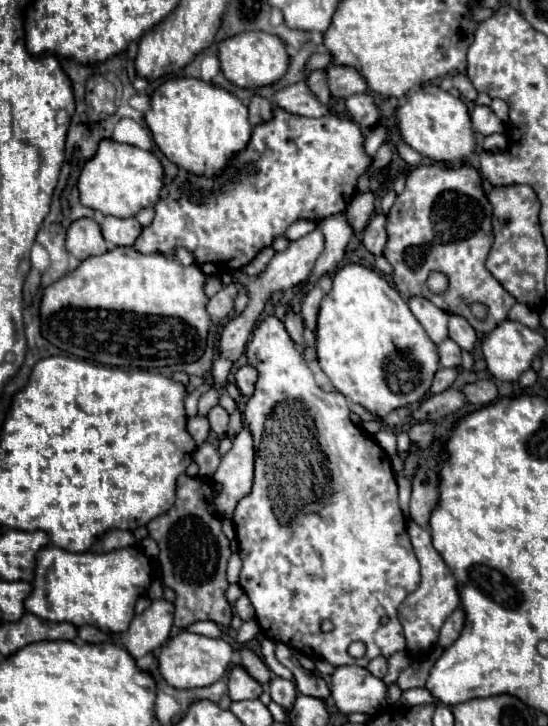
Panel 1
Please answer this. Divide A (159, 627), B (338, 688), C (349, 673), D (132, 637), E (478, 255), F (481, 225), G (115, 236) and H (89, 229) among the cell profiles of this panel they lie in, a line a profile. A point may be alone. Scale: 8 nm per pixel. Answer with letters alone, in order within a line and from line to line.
A D
B C
E F
G
H

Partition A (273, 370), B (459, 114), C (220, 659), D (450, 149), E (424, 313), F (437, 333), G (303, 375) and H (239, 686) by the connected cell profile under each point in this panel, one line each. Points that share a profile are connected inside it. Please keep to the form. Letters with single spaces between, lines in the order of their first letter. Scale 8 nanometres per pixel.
A G
B D
C
E F
H

